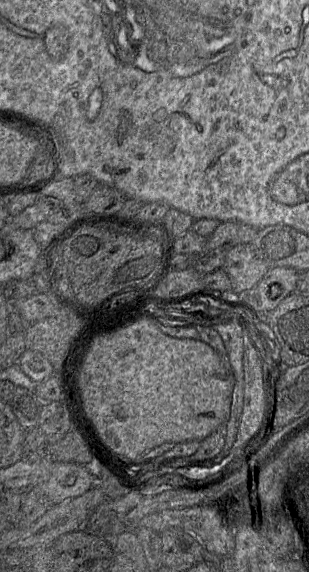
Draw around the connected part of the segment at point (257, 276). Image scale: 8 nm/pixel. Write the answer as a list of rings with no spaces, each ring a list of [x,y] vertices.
[[[239,244],[226,253],[223,266],[233,283],[233,291],[245,293],[256,286],[271,269],[253,250],[252,244]]]

